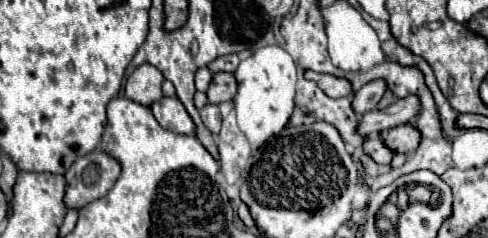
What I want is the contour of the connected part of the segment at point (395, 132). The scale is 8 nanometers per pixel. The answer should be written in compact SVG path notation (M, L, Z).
M401 124L401 126L395 126L391 128L387 134L385 134L385 142L389 148L393 148L397 154L405 152L405 154L411 154L417 144L421 140L421 134L417 132L415 126L411 124Z

